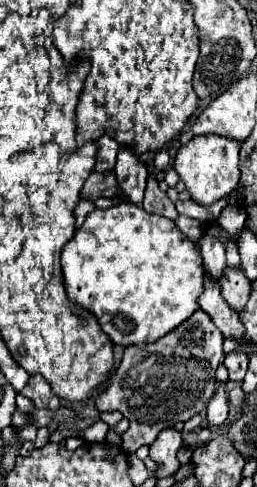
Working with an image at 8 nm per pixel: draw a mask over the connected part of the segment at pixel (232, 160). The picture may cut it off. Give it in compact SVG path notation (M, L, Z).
M204 134L194 136L188 144L180 146L176 158L174 158L174 170L178 172L180 180L186 184L186 190L192 194L192 200L210 206L222 196L230 194L240 180L240 168L238 168L238 156L240 156L240 142L232 138L222 138L218 134Z

